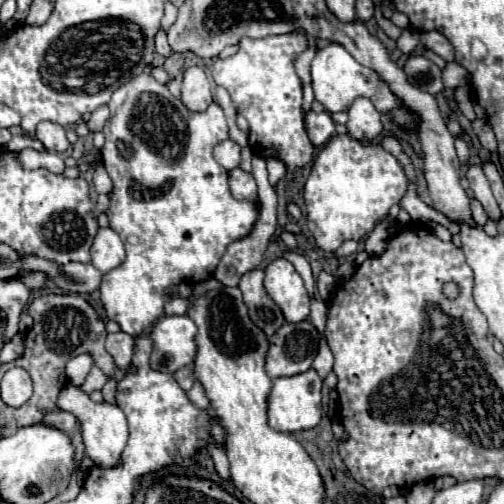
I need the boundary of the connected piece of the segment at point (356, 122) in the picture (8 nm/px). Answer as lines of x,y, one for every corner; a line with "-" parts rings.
359,96
353,106
349,108
347,130
357,140
375,140
381,130
381,112
373,106
373,102
365,96

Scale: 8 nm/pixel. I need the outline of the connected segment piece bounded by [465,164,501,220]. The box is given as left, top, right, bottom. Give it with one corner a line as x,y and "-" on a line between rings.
469,164
465,176
467,176
469,184
471,184
471,190
473,190
475,198
483,204
487,216
493,218
493,220
501,218
501,212
497,210
497,202
495,202
495,198
491,194
491,188
489,188
489,182
487,182
487,178
483,174
483,168
479,164

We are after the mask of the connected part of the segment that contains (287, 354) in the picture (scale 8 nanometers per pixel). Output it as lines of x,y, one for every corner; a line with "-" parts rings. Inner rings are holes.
285,322
273,334
267,352
267,374
271,378
295,376
311,368
319,348
319,332
309,322

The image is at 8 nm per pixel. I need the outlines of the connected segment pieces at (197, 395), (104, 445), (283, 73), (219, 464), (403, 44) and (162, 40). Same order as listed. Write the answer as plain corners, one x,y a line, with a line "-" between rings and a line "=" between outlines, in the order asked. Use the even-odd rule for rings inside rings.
199,380
193,384
193,388
187,392
187,396
189,396
189,400
195,406
201,406
201,408
207,408
209,406
209,398
205,396
205,388
203,388
203,384
=
67,384
57,400
57,406
65,412
71,412
79,424
81,424
81,438
85,444
85,454
99,466
115,466
119,462
119,456
127,444
127,420
123,410
117,404
109,404
109,402
93,402
83,390
79,390
73,384
=
301,32
267,36
267,38
241,38
239,52
231,58
213,64
213,80
227,88
239,114
249,120
249,146
257,156
275,156
285,162
287,170
303,168
313,158
313,144
303,126
303,88
293,68
293,60
307,48
307,36
=
209,446
209,454
211,454
213,462
215,462
217,474
219,474
225,482
229,482
229,460
227,460
227,454
225,454
219,446
=
405,28
403,34
401,34
399,40
397,40
397,48
399,48
403,54
407,54
407,56
415,52
417,44
419,44
419,32
417,32
415,28
=
159,28
159,32
155,34
155,50
161,54
161,56
167,56
171,52
169,44
167,44
167,36
165,36
165,30

